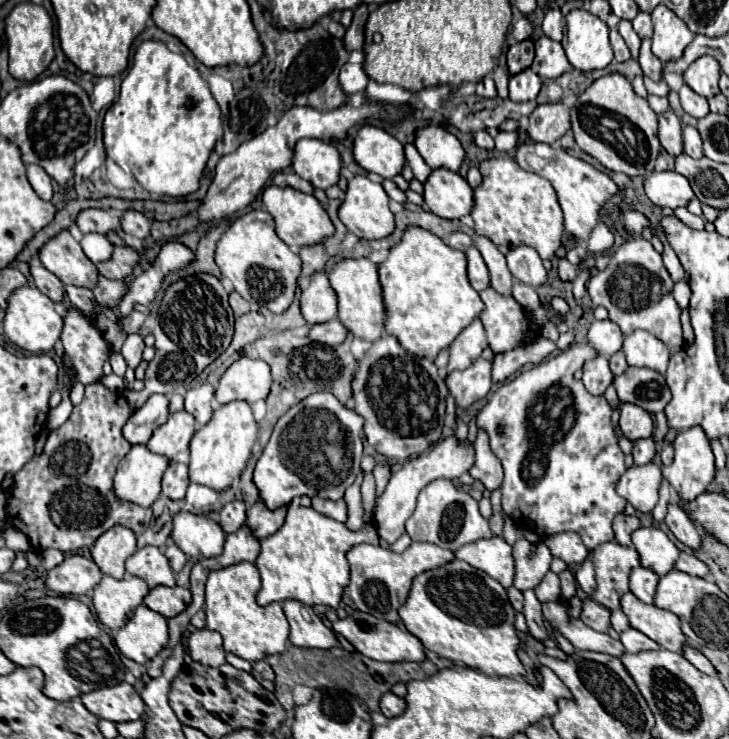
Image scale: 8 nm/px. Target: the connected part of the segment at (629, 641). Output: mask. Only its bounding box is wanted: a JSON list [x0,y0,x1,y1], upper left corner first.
[620,628,660,654]

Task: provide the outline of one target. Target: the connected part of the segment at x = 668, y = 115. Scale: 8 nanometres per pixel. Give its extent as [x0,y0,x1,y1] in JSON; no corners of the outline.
[658,110,682,156]

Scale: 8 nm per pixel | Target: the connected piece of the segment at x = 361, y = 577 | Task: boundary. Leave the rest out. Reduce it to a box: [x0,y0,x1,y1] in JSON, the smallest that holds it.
[342,542,454,624]

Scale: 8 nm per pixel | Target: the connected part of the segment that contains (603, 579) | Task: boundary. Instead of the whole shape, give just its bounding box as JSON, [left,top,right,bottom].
[592,542,640,610]

